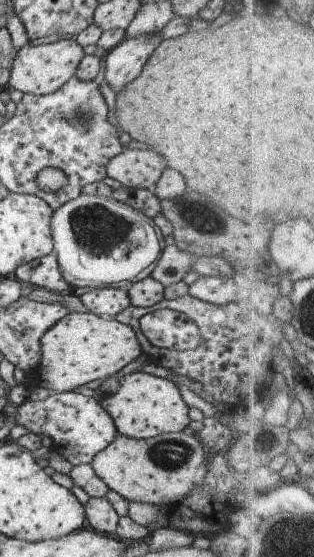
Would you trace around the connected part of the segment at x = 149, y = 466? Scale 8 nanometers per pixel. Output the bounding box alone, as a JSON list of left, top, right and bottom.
[92,431,208,506]

